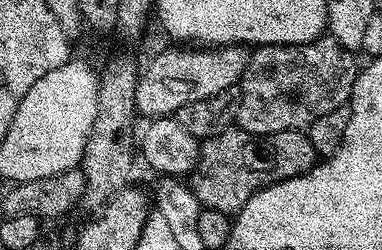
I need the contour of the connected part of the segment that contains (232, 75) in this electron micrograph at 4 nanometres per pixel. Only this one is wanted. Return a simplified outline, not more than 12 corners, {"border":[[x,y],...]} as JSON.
{"border":[[242,45],[161,50],[139,73],[140,118],[234,90]]}

